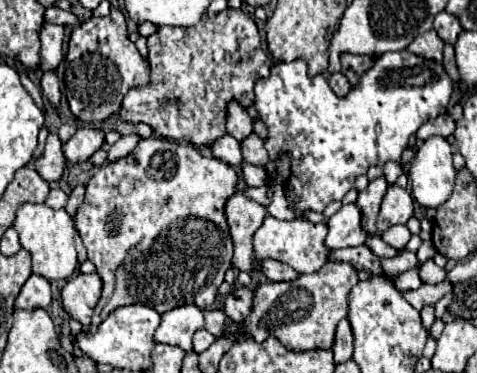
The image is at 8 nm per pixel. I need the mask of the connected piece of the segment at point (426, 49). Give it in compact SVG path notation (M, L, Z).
M428 30L410 42L408 52L428 60L442 62L442 48L444 48L444 40L434 30Z

